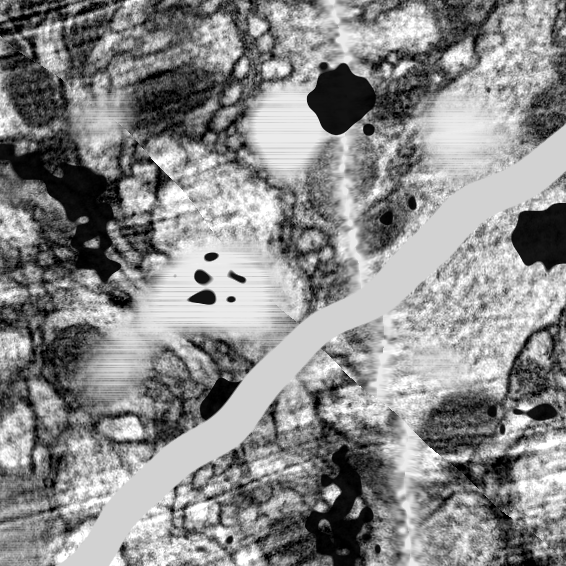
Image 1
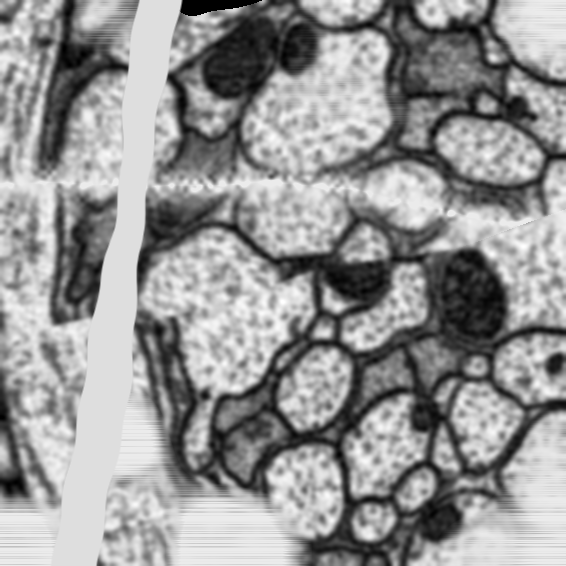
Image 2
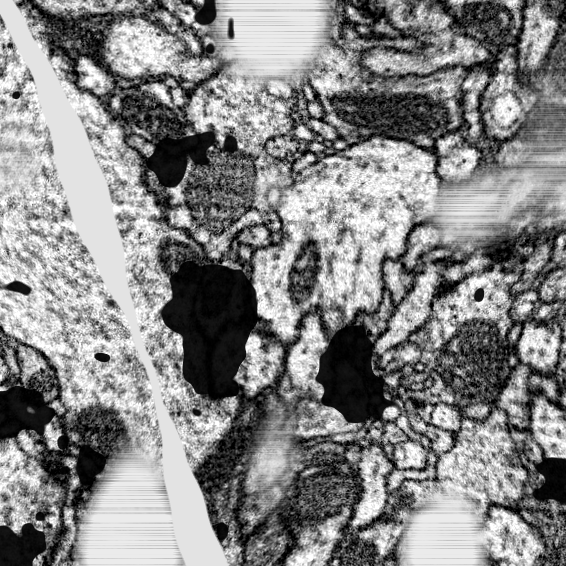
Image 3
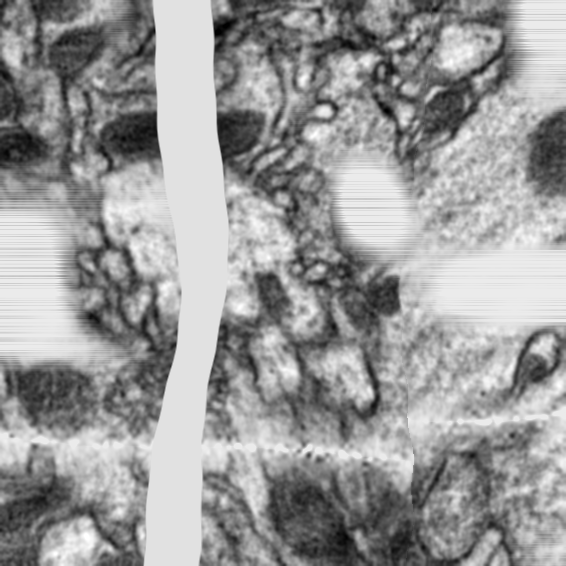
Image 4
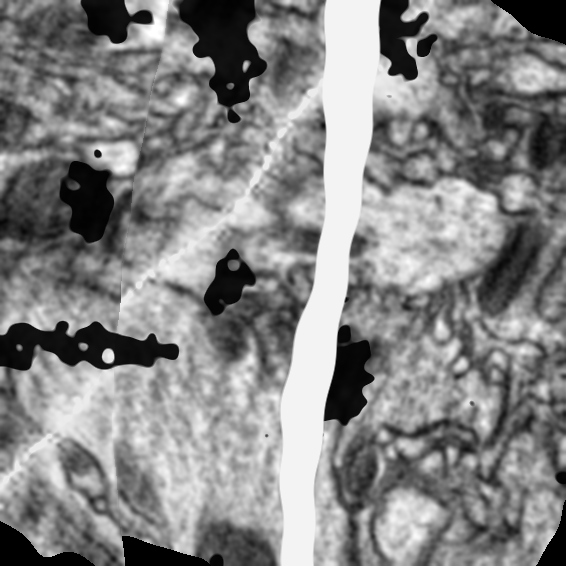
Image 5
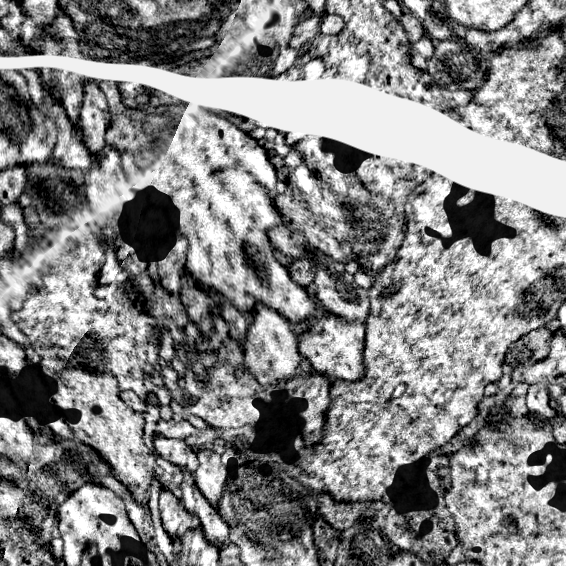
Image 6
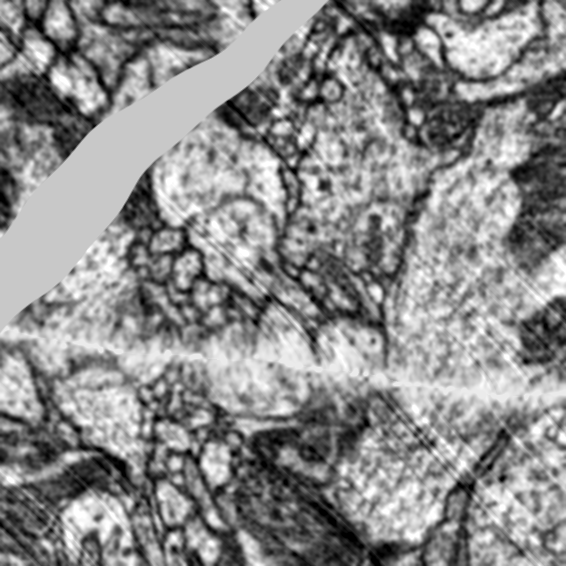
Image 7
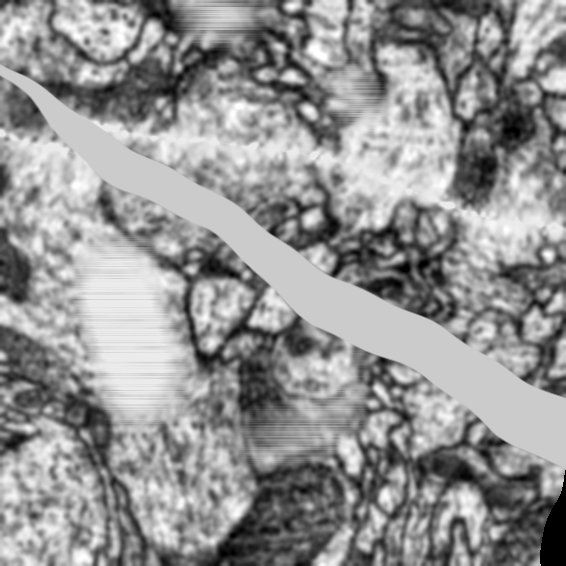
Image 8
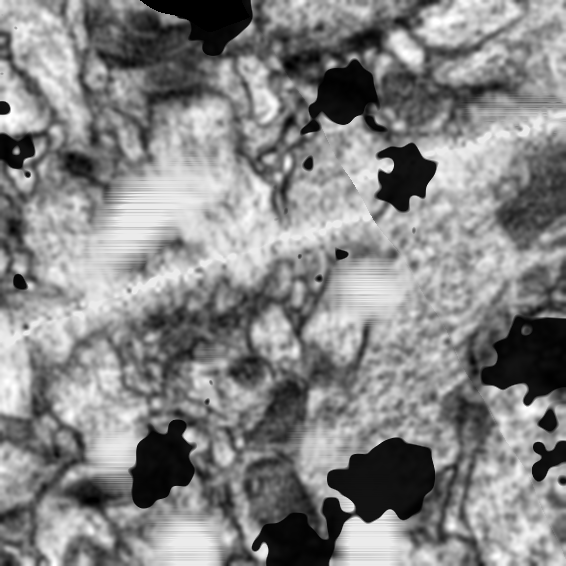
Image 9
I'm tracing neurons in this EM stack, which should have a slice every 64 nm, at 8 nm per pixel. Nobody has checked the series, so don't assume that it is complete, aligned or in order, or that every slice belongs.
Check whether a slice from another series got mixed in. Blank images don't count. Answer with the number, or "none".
2

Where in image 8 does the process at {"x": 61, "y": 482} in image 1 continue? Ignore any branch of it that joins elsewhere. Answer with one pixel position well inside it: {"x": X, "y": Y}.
{"x": 439, "y": 412}

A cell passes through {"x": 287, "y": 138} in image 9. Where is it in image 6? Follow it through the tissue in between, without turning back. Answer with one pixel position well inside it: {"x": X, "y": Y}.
{"x": 307, "y": 29}

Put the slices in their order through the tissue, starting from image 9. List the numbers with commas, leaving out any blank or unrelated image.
9, 8, 7, 6, 5, 4, 3, 1

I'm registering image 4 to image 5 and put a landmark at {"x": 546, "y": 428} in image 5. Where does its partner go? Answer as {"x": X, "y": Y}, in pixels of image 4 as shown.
{"x": 341, "y": 5}

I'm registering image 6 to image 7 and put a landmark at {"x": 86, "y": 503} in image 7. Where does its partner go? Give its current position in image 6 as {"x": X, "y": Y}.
{"x": 83, "y": 497}

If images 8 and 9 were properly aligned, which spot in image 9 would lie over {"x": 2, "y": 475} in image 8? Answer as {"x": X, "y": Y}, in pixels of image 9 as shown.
{"x": 565, "y": 433}

